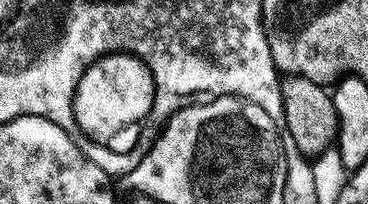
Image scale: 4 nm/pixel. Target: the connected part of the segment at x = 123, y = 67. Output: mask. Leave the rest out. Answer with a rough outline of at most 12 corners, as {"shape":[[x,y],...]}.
{"shape":[[125,54],[106,57],[84,78],[97,139],[154,110],[153,71]]}

